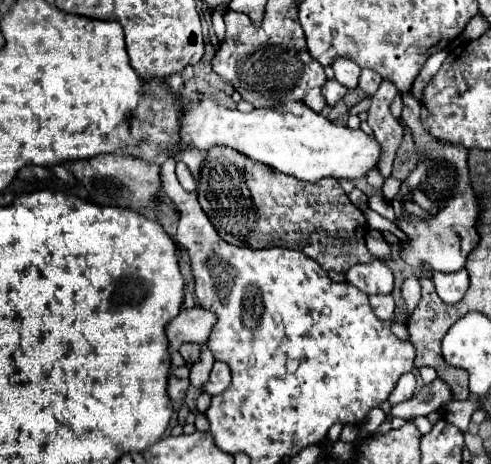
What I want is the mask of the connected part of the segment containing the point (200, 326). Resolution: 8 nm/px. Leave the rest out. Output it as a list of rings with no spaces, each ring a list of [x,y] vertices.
[[[195,306],[191,310],[181,310],[177,318],[173,318],[167,324],[167,338],[169,338],[169,350],[179,350],[185,342],[195,342],[203,346],[213,332],[213,326],[217,322],[217,316],[201,306]]]

